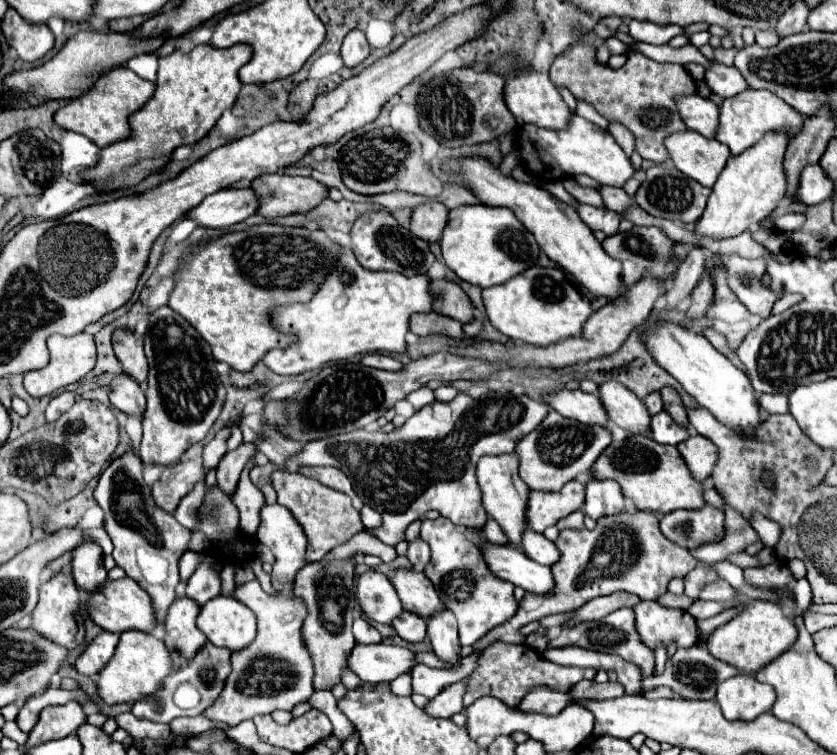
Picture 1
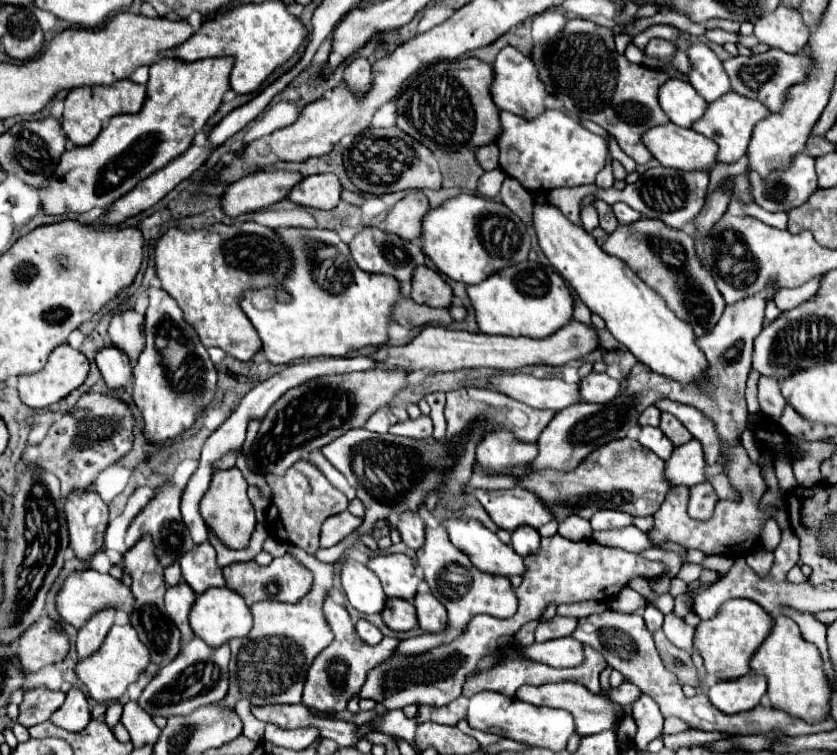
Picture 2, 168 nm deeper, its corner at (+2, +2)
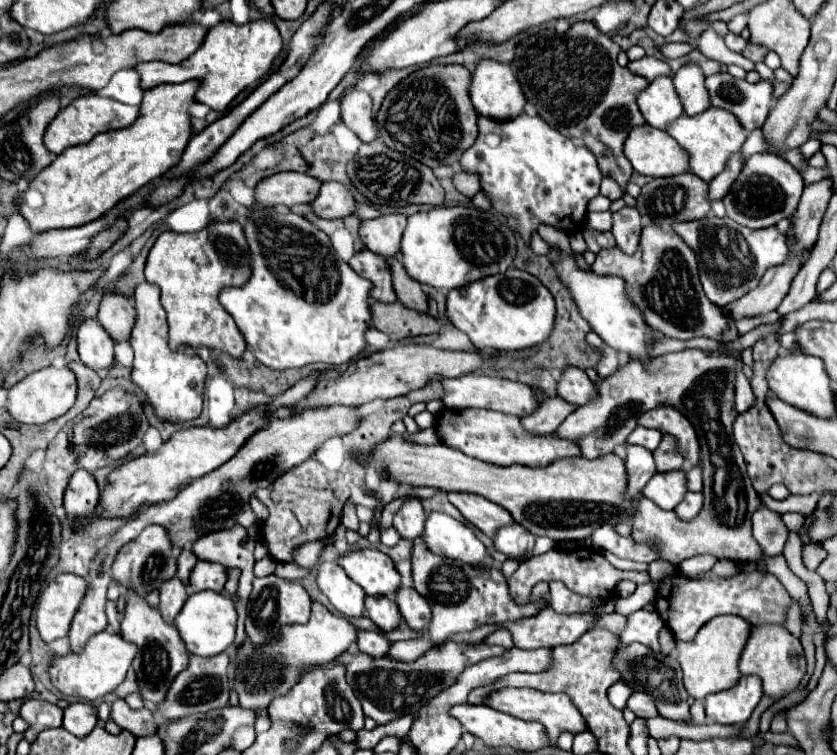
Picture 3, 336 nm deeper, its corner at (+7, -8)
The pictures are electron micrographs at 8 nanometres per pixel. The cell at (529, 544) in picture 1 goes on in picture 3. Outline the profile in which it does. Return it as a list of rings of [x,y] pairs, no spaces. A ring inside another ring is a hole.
[[[513,524],[513,526],[501,528],[495,534],[493,542],[495,542],[495,548],[503,552],[509,560],[523,560],[533,556],[535,536],[529,530],[525,530],[521,524]]]

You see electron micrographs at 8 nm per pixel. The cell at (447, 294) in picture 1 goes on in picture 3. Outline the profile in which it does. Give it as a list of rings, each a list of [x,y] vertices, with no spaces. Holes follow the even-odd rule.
[[[389,258],[389,266],[393,272],[393,288],[397,294],[397,300],[405,304],[407,308],[413,308],[417,312],[427,312],[429,310],[429,296],[423,292],[421,284],[405,272],[403,264],[395,258]]]

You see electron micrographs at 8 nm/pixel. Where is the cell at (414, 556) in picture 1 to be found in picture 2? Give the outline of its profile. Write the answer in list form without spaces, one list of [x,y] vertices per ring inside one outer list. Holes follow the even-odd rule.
[[[418,510],[414,514],[400,514],[398,516],[398,522],[396,522],[396,528],[400,530],[402,540],[406,542],[406,546],[410,546],[412,550],[418,550],[418,548],[424,546],[426,524],[420,518]]]

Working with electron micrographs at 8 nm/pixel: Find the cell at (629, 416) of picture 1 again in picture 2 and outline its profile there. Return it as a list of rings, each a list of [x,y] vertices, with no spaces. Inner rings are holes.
[[[590,372],[580,380],[580,396],[582,400],[592,404],[606,404],[612,398],[616,398],[618,392],[620,392],[620,384],[608,374]]]

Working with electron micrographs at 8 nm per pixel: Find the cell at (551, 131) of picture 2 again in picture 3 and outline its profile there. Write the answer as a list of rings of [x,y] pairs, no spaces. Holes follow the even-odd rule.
[[[521,114],[517,120],[489,120],[479,116],[479,136],[475,144],[463,152],[459,164],[465,172],[477,172],[481,176],[481,188],[489,196],[493,208],[507,218],[515,218],[517,230],[525,242],[533,230],[537,230],[539,222],[551,224],[567,234],[583,228],[583,220],[587,214],[587,202],[599,194],[601,170],[597,166],[595,154],[585,146],[577,146],[571,138],[563,136],[559,130],[551,128],[543,118]]]

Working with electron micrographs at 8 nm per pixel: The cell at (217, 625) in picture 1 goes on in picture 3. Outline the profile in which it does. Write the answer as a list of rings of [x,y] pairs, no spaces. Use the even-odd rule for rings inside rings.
[[[197,592],[191,594],[181,612],[177,614],[175,626],[191,654],[197,656],[215,656],[227,650],[235,642],[235,626],[237,626],[237,610],[229,596],[219,592]]]

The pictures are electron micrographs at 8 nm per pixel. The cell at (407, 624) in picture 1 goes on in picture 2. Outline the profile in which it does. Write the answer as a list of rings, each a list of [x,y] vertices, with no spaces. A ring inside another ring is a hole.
[[[388,598],[382,620],[394,632],[408,632],[416,626],[416,610],[412,602],[402,602],[402,598]]]

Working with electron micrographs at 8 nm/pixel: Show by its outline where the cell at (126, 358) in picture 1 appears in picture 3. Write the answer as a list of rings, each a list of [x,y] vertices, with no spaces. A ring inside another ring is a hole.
[[[109,294],[101,300],[97,320],[115,342],[129,342],[135,326],[135,318],[137,312],[131,300],[119,294]]]

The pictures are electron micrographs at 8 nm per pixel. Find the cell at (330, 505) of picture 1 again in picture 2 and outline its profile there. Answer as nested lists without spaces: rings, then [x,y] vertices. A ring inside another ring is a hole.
[[[298,460],[294,466],[290,466],[286,470],[286,474],[282,476],[274,476],[268,474],[266,476],[268,486],[272,488],[274,494],[274,506],[278,508],[280,516],[284,516],[284,530],[288,532],[290,526],[288,522],[292,522],[292,544],[304,548],[308,554],[314,554],[318,550],[318,538],[320,538],[320,526],[326,518],[340,514],[348,508],[348,498],[334,488],[328,478],[310,462],[310,460]]]

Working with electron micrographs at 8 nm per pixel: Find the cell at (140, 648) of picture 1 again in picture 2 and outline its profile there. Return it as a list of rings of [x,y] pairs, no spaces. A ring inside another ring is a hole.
[[[126,624],[126,626],[112,626],[102,646],[94,654],[90,654],[90,658],[78,660],[74,670],[78,680],[82,680],[84,686],[88,688],[90,696],[102,704],[102,702],[116,702],[126,692],[126,688],[144,674],[148,664],[150,664],[148,648],[140,642],[136,630],[130,624]]]

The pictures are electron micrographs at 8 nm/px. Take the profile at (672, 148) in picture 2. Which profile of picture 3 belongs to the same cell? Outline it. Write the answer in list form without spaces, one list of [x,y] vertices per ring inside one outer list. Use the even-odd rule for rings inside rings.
[[[649,124],[631,130],[625,140],[625,156],[639,174],[653,178],[677,176],[689,170],[689,156],[677,140]]]

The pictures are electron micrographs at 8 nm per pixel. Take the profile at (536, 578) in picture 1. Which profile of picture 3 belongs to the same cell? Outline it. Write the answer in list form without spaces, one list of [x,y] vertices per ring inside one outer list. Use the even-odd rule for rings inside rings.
[[[433,512],[427,518],[423,538],[427,542],[427,548],[443,558],[459,560],[479,568],[495,566],[493,556],[473,534],[473,530],[443,512]]]

